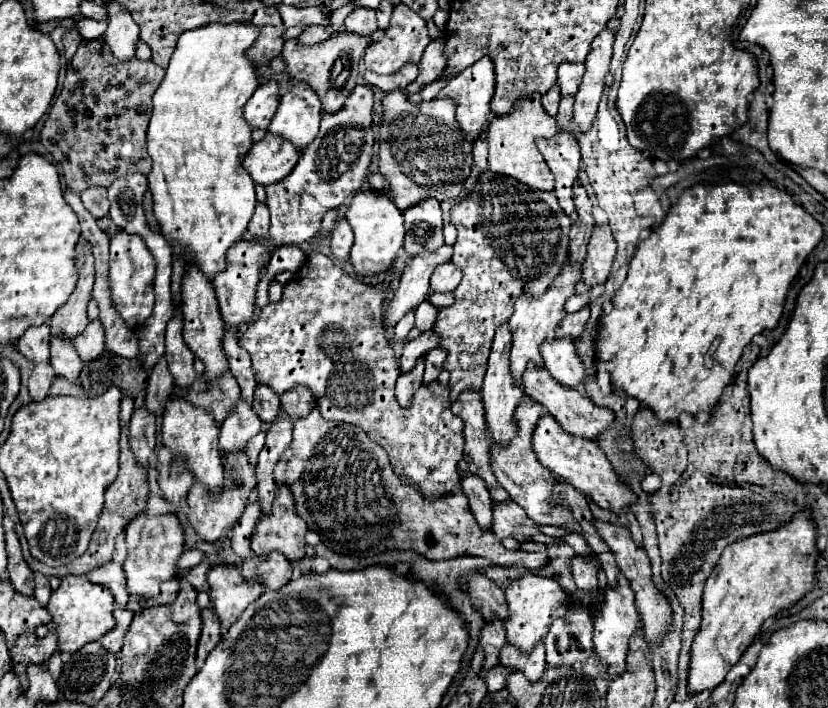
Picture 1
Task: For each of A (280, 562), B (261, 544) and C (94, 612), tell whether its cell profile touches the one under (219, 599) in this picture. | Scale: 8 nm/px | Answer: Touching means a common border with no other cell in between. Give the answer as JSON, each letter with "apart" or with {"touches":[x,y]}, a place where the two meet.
{"A":{"touches":[261,583]},"B":"apart","C":"apart"}

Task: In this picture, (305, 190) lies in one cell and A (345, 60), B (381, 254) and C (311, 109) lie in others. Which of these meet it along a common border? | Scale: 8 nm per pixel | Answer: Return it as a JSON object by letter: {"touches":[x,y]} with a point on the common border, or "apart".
{"A":{"touches":[344,103]},"B":{"touches":[351,197]},"C":{"touches":[316,135]}}

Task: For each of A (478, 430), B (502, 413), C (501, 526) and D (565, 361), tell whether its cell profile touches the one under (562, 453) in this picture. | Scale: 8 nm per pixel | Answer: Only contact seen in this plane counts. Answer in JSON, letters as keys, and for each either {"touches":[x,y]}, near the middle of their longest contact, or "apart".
{"A":"apart","B":"apart","C":"apart","D":"apart"}

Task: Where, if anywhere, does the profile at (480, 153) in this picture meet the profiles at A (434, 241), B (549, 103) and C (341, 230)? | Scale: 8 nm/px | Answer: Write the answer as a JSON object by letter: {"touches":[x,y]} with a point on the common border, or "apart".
{"A":"apart","B":"apart","C":"apart"}

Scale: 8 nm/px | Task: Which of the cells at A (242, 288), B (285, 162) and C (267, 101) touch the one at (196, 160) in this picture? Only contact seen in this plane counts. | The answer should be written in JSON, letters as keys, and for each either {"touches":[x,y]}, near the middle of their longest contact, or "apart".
{"A":{"touches":[226,259]},"B":{"touches":[244,167]},"C":{"touches":[244,107]}}

